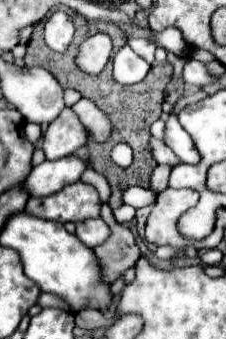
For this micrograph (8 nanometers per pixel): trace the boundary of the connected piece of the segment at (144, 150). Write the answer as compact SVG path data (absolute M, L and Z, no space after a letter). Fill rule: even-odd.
M36 23L34 25L34 33L32 39L28 43L28 51L26 51L26 67L46 67L64 89L76 89L82 91L82 97L94 101L102 111L108 113L110 121L112 121L112 137L106 143L96 143L96 141L88 141L88 149L90 149L90 165L94 171L102 173L112 189L112 195L108 199L108 205L112 209L122 205L122 193L130 187L130 185L140 185L144 189L150 187L150 175L156 167L156 161L150 155L150 147L148 147L148 139L150 139L150 125L160 117L162 109L162 101L164 101L164 87L172 77L172 65L170 63L162 63L156 65L148 71L146 79L140 81L138 85L120 85L118 81L114 81L112 77L112 65L106 65L104 71L100 75L88 75L82 69L78 69L78 65L74 65L74 55L68 49L66 53L46 53L50 49L44 47L44 37L42 37L42 27L44 23ZM116 143L128 143L134 149L134 163L128 169L122 169L118 165L114 165L114 161L110 159L110 151Z

